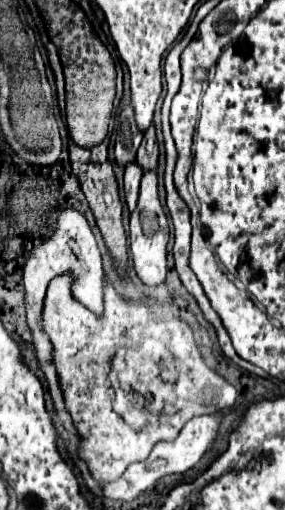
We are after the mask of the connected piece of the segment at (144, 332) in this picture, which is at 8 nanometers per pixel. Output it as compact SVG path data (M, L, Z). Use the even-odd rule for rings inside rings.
M68 276L54 278L44 300L42 326L54 346L54 362L64 390L66 408L72 416L80 418L78 426L84 438L80 452L86 462L104 462L106 454L108 460L118 454L118 460L122 462L120 470L126 470L130 462L148 458L152 444L174 438L190 418L233 406L239 394L202 362L186 322L178 318L156 320L144 302L122 300L110 284L106 284L104 298L106 312L102 318L96 318L70 296ZM114 342L124 342L122 348L126 350L126 366L120 370L122 398L126 398L122 414L112 408L114 394L108 378L114 360L114 356L110 358L110 352L116 350Z

